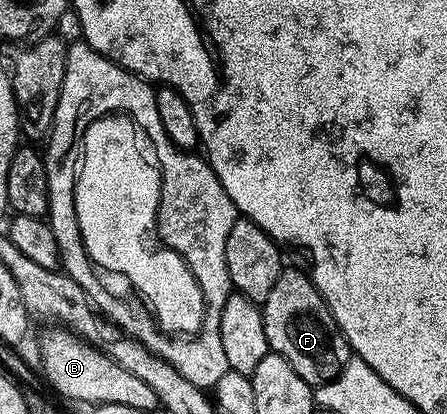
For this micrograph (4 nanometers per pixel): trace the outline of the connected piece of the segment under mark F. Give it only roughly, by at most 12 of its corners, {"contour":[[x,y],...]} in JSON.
{"contour":[[306,270],[261,304],[268,348],[313,389],[353,357]]}

